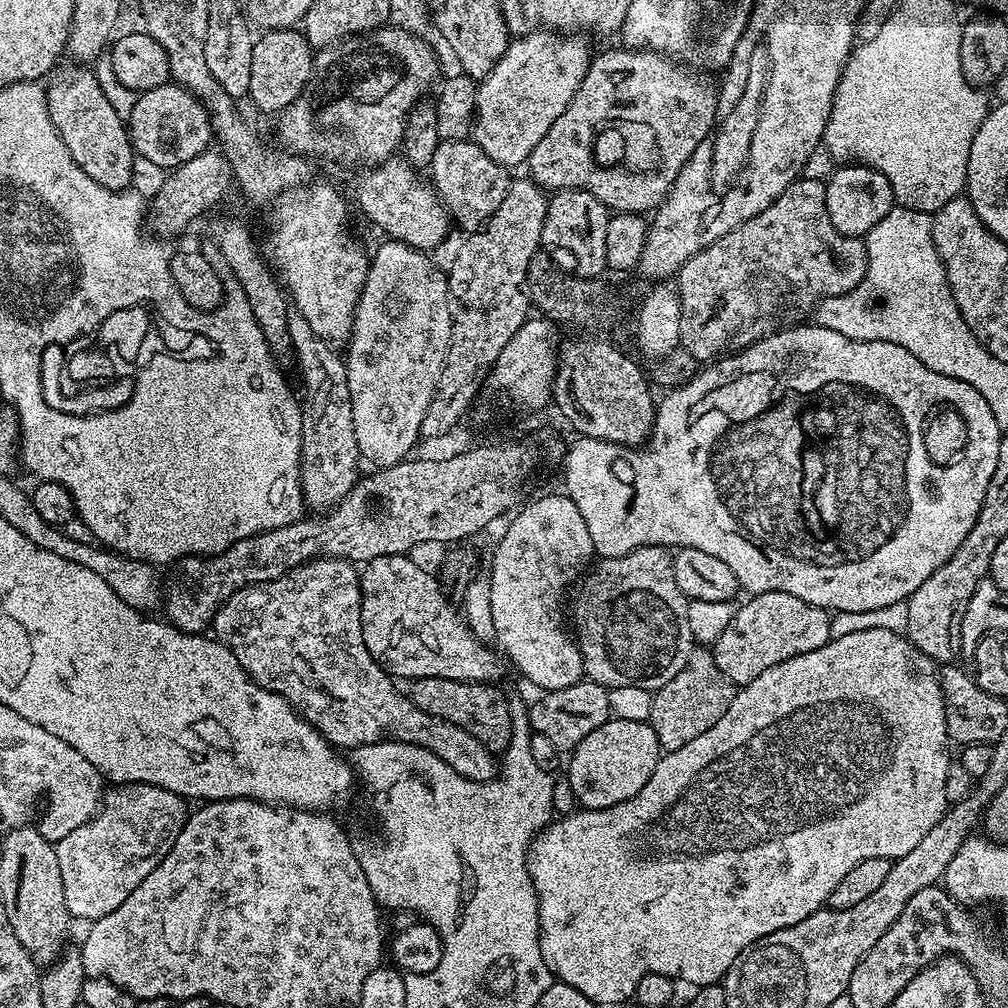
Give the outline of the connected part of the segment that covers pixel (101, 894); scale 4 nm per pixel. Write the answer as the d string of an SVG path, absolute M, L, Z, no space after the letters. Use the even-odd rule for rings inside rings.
M121 784L103 793L95 816L55 841L69 917L85 922L106 918L166 858L190 815L183 796L149 784Z

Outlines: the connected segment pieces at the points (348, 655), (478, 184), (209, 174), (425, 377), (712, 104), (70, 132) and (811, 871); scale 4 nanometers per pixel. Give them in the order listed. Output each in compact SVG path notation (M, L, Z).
M322 556L318 560L311 560L294 570L290 570L290 574L282 574L282 578L278 578L274 582L253 584L249 587L241 588L216 612L214 621L215 639L225 644L232 651L234 658L238 658L242 670L246 670L246 674L255 684L270 690L274 694L278 694L282 698L286 698L289 706L298 715L302 716L306 722L313 724L327 738L329 744L337 750L351 750L360 748L364 744L377 744L379 740L385 738L401 740L407 744L417 744L426 750L430 750L430 754L434 754L442 762L446 762L446 766L450 766L458 774L462 774L462 778L470 778L474 782L486 782L487 780L496 779L498 775L498 760L489 748L482 746L482 742L478 742L478 738L474 738L474 734L470 734L470 730L462 730L462 726L454 726L454 722L446 722L446 718L438 718L437 716L426 714L426 710L422 710L412 701L411 695L404 693L403 696L396 689L397 681L385 672L378 661L372 657L370 650L366 650L364 627L362 626L362 610L360 609L361 579L361 573L358 571L357 565L353 564L352 561L339 560L337 556Z
M471 139L441 140L430 165L430 183L448 210L448 215L467 230L479 230L502 206L506 190L513 177L504 165L494 162L486 150L479 148Z
M212 146L198 154L198 158L171 169L165 176L168 177L161 182L156 197L150 200L150 228L160 238L182 235L191 226L192 220L198 219L207 208L218 203L228 187L234 184L232 163L224 157L223 151L216 149L215 152Z
M389 239L370 256L366 283L358 298L352 334L346 341L346 363L350 382L350 402L354 406L354 436L365 461L377 469L401 464L413 455L412 447L421 439L422 418L434 398L438 378L446 358L452 325L452 304L448 277L431 260L427 251Z
M627 46L619 47L612 48L609 52L602 53L601 56L600 53L593 55L586 78L582 78L582 86L578 86L578 94L574 94L570 106L566 106L566 110L562 110L558 122L554 122L554 126L550 126L550 130L546 130L546 134L542 134L542 142L538 142L538 146L534 146L534 150L528 155L527 175L545 190L585 188L590 194L597 196L613 213L639 212L648 214L660 207L660 203L664 201L666 194L674 186L674 178L678 178L678 174L682 174L682 166L686 166L690 154L694 154L694 150L698 150L698 142L702 142L702 138L706 138L712 133L712 128L716 124L718 88L715 83L712 85L708 81L711 79L705 73L693 70L687 64L679 63L662 52L637 50Z
M57 67L51 77L52 85L46 88L50 118L56 133L62 138L66 150L70 150L70 158L74 158L76 165L94 178L98 186L106 186L111 192L127 189L132 180L134 153L125 117L110 106L91 67L72 67L76 68Z
M884 629L861 630L854 634L842 633L828 640L826 646L818 646L818 650L810 650L810 654L798 654L794 658L786 658L786 662L778 662L778 666L770 666L770 670L762 670L762 674L758 674L758 678L754 678L754 682L743 685L737 691L726 710L726 714L722 714L722 718L718 718L718 722L714 722L714 726L710 726L710 730L698 734L698 738L686 742L686 746L682 746L678 750L664 752L658 766L654 766L654 774L650 774L650 782L646 782L646 786L642 786L642 790L638 790L638 794L634 798L620 802L618 806L586 808L561 815L559 818L553 819L547 828L541 830L532 839L532 843L528 845L528 873L538 898L541 945L549 946L548 944L552 944L550 967L555 979L561 984L574 986L574 990L581 992L587 1000L591 1000L596 1006L620 1004L623 1000L631 1001L636 995L638 982L642 982L642 978L646 978L648 972L669 976L674 982L685 980L686 983L692 984L691 986L720 984L724 975L730 970L730 966L734 966L738 954L745 952L751 944L782 930L786 926L794 926L798 922L802 922L802 918L810 918L810 914L819 912L821 908L825 907L830 894L834 894L834 886L838 886L838 882L842 882L843 876L850 874L850 870L854 870L854 866L858 866L858 862L866 862L866 858L897 860L910 854L910 850L914 850L914 846L918 846L918 842L922 842L922 838L926 838L926 833L943 818L950 807L946 798L946 770L953 764L954 756L953 753L952 756L948 753L948 747L950 747L950 741L946 730L944 689L941 677L938 675L937 661L922 654L922 650L912 647L908 642L907 635L900 635Z

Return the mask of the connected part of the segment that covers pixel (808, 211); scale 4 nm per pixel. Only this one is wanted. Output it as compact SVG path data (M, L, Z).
M796 179L762 214L742 222L742 226L730 230L730 234L718 238L680 267L680 343L696 361L711 362L741 352L767 336L795 328L813 315L820 301L846 294L862 282L868 269L865 241L834 230L834 222L826 214L824 184L804 179Z

